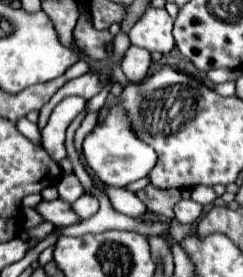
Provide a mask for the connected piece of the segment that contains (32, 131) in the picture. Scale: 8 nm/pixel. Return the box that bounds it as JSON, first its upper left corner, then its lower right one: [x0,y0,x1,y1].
[16,117,42,143]

